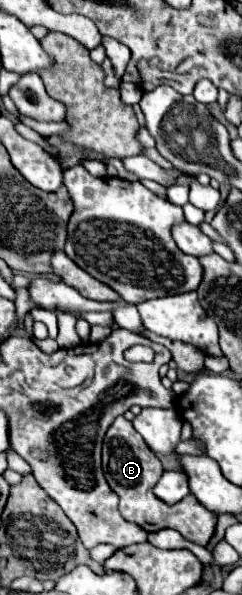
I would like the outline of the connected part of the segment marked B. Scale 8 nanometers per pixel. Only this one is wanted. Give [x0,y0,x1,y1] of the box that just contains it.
[102,415,216,545]

